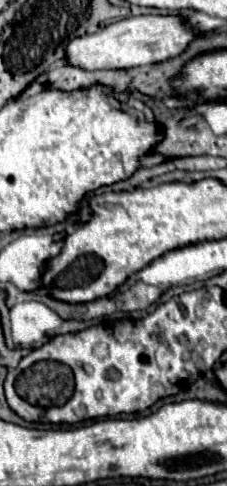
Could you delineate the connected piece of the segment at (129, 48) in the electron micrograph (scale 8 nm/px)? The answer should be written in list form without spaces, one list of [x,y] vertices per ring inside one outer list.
[[[137,16],[125,18],[105,26],[103,30],[73,38],[65,46],[65,60],[69,66],[81,70],[129,70],[137,66],[147,66],[155,62],[163,62],[181,54],[191,42],[195,30],[187,28],[179,16]]]

